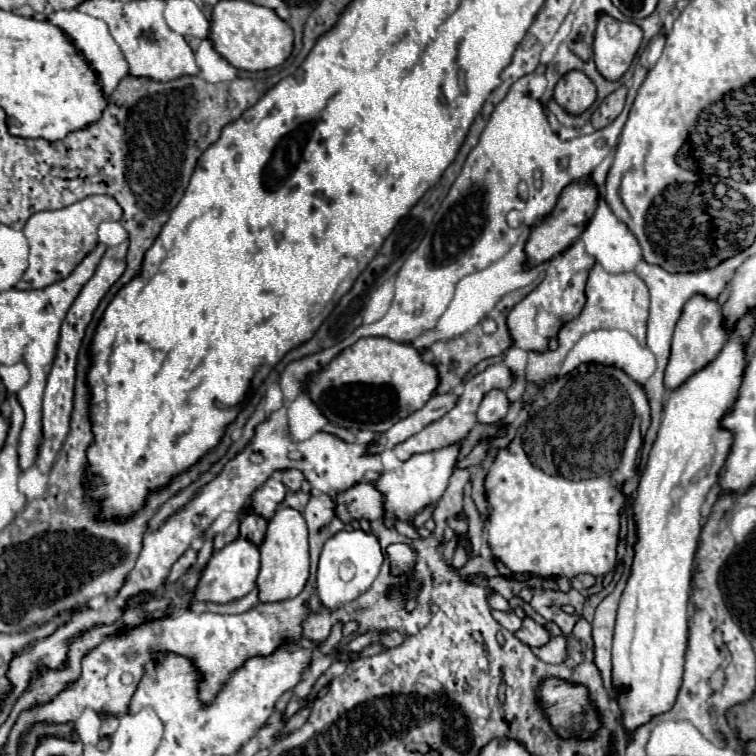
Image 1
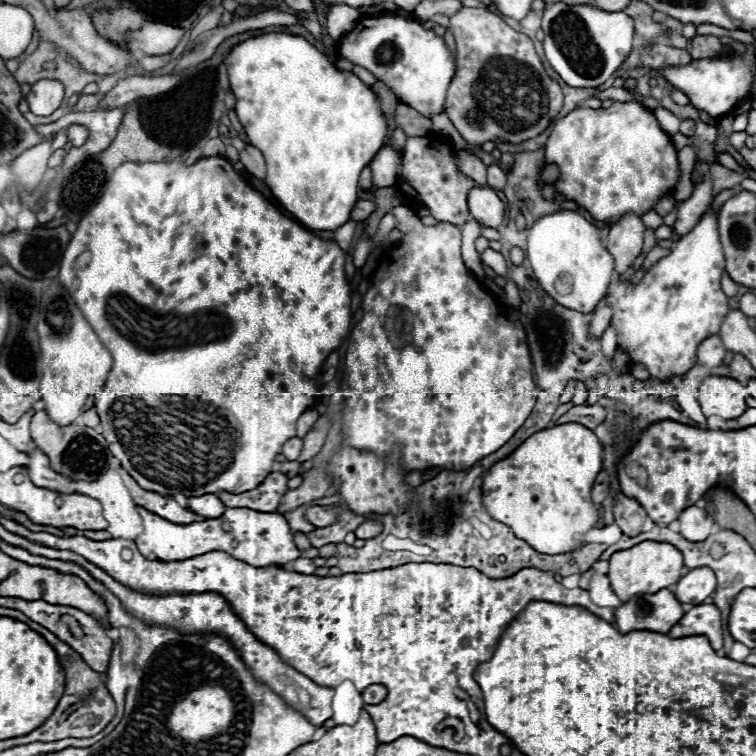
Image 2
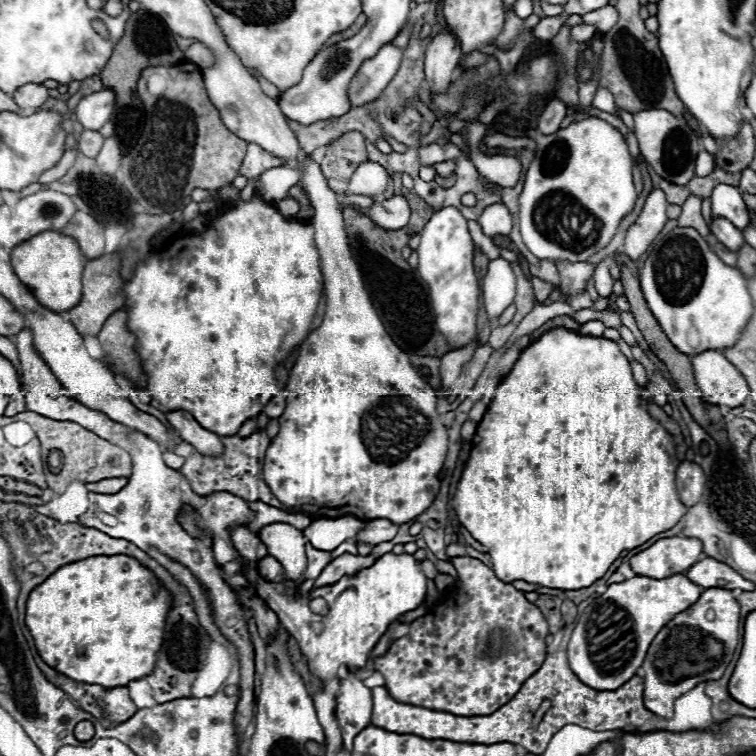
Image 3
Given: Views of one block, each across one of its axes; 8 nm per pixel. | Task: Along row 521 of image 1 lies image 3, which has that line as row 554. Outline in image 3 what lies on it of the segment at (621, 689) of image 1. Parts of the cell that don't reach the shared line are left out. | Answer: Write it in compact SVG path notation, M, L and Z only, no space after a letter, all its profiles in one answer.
M662 538L650 548L634 554L630 566L636 574L662 580L678 572L686 572L702 556L702 542L698 538Z

